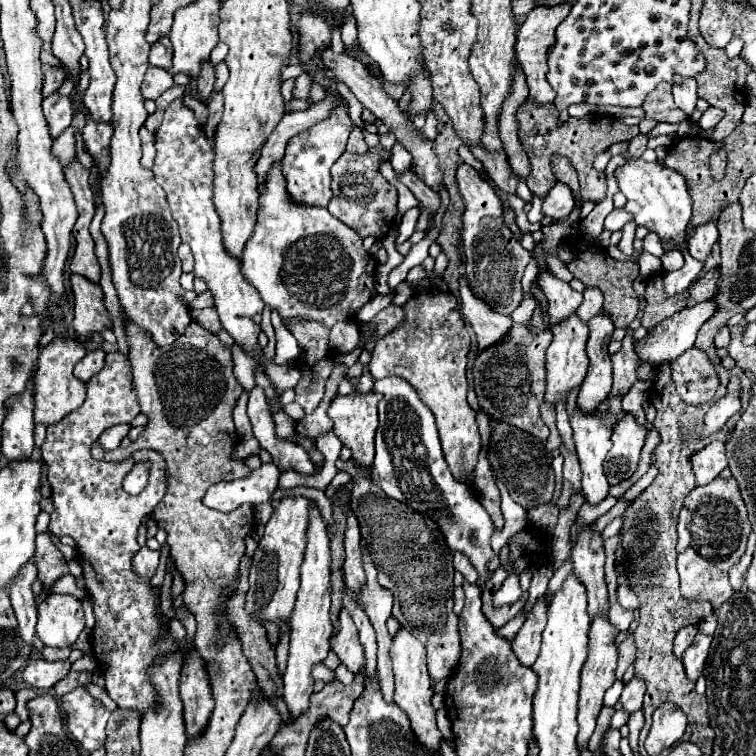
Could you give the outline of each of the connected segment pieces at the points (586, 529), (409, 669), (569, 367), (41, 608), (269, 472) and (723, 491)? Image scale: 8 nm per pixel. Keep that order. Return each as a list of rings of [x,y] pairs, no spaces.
[[[584,525],[578,533],[578,539],[572,549],[574,573],[584,583],[588,591],[588,613],[596,617],[598,613],[608,613],[608,589],[604,581],[604,539],[602,533],[592,531],[590,525]]]
[[[400,629],[400,633],[392,639],[392,649],[390,657],[394,663],[394,681],[396,681],[396,691],[394,691],[394,703],[408,715],[410,727],[416,733],[416,739],[420,745],[424,745],[430,753],[440,753],[440,741],[442,733],[436,727],[436,709],[432,707],[430,699],[434,695],[434,685],[426,669],[426,653],[424,645],[412,637],[410,631]]]
[[[570,315],[564,321],[556,323],[552,329],[552,343],[546,351],[546,371],[548,371],[548,387],[546,387],[546,401],[556,403],[558,399],[566,399],[568,393],[578,387],[588,369],[588,357],[586,357],[586,341],[588,341],[588,325],[580,321],[578,315]]]
[[[52,593],[38,605],[36,635],[48,647],[72,647],[84,629],[82,603],[74,595]]]
[[[262,463],[258,469],[250,471],[248,477],[212,485],[202,501],[206,507],[222,513],[230,513],[244,503],[260,505],[270,501],[270,495],[278,485],[278,477],[280,471],[274,463]]]
[[[718,477],[704,487],[696,487],[686,497],[678,517],[678,573],[682,595],[710,601],[714,609],[726,603],[734,593],[728,583],[728,571],[744,555],[750,533],[752,527],[734,477],[728,481]]]

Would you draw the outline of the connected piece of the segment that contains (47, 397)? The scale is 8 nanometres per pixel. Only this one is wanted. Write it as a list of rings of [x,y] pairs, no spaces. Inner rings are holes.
[[[54,337],[46,347],[40,349],[38,367],[34,373],[34,403],[36,403],[34,421],[36,423],[52,425],[60,421],[60,417],[68,415],[70,411],[74,411],[84,403],[86,385],[84,381],[74,377],[72,369],[86,353],[88,353],[86,347],[82,347],[82,343],[74,337]]]

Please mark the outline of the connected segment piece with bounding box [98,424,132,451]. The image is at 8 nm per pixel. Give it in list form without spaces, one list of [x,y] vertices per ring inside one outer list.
[[[119,424],[105,430],[98,439],[98,443],[105,451],[113,450],[120,445],[131,429],[130,424]]]

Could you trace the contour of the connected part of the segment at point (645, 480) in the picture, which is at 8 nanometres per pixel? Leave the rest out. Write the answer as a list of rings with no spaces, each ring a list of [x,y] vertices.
[[[652,465],[648,472],[641,479],[639,479],[630,489],[628,489],[628,493],[624,495],[624,500],[633,500],[634,498],[636,498],[653,482],[657,473],[657,466]]]

